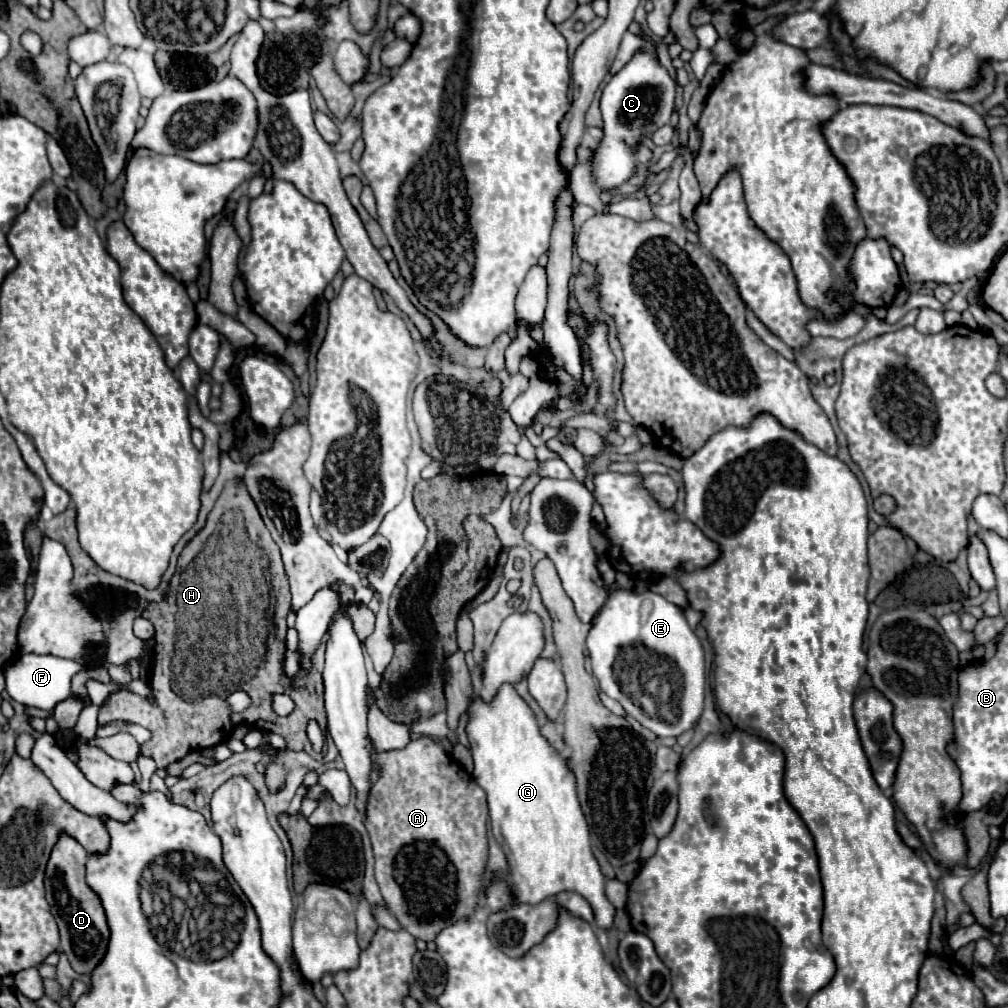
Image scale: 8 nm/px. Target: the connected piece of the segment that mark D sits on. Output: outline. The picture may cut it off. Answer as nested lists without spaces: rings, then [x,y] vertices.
[[[63,834],[47,862],[45,890],[47,902],[61,932],[61,950],[67,954],[69,964],[77,974],[91,976],[91,972],[105,958],[111,930],[107,926],[105,910],[101,906],[99,896],[91,890],[91,886],[85,880],[85,864],[87,852],[83,850],[83,846],[79,846],[79,842],[75,842],[71,836]]]

